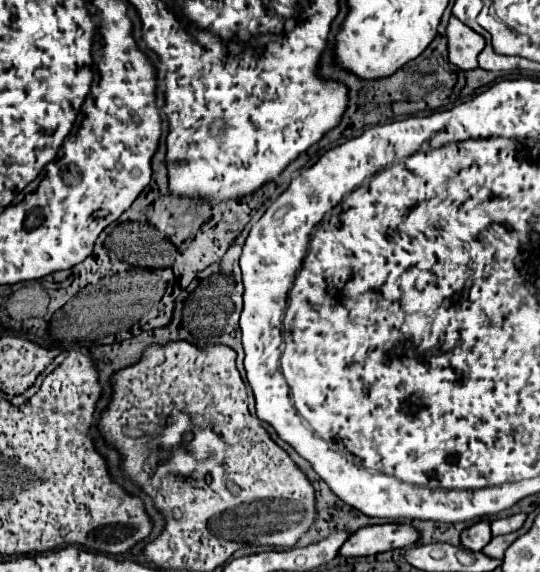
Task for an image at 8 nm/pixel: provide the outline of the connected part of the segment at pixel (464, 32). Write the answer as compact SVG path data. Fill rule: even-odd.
M451 16L449 20L445 36L447 36L447 48L449 48L449 62L459 66L461 70L477 68L477 54L485 46L483 36L455 16Z

